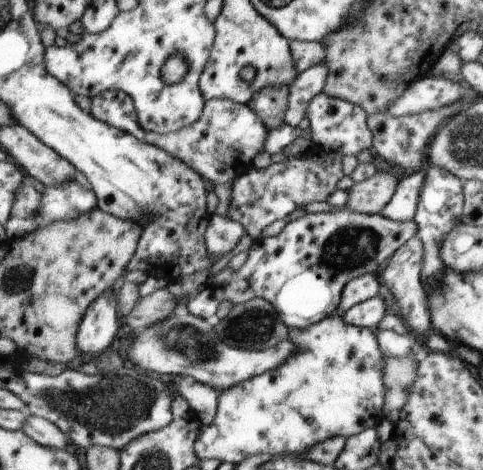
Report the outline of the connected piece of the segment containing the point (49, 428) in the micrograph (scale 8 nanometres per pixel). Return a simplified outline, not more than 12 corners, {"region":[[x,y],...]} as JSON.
{"region":[[36,415],[23,431],[38,444],[66,450],[69,436],[57,424]]}

